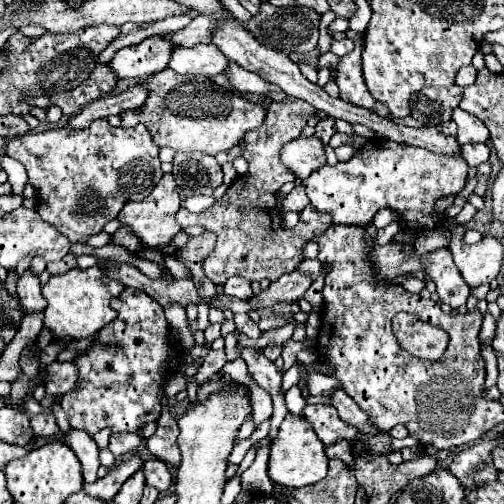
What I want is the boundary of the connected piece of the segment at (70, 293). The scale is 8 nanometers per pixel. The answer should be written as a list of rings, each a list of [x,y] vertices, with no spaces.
[[[93,265],[89,269],[71,269],[61,275],[51,275],[51,279],[43,285],[43,297],[47,299],[45,307],[45,325],[53,331],[55,337],[71,335],[75,339],[97,335],[105,325],[117,319],[117,313],[109,307],[109,301],[117,297],[125,285],[117,279],[109,279],[105,275],[105,265]]]

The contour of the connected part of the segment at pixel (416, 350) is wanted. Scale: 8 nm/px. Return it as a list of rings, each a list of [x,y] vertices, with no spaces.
[[[397,313],[393,317],[393,333],[401,349],[413,353],[413,357],[429,361],[439,361],[449,341],[443,329],[427,325],[411,313]]]

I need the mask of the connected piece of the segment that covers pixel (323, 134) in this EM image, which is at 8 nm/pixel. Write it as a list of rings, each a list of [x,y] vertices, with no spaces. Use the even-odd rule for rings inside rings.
[[[321,117],[321,121],[315,127],[315,135],[327,145],[327,141],[331,139],[331,135],[335,133],[335,119],[333,117]]]

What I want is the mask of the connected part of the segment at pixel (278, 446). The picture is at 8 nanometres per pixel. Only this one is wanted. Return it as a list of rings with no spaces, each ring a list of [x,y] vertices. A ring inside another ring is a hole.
[[[287,413],[277,437],[273,439],[271,445],[271,455],[269,455],[269,465],[267,465],[267,475],[273,481],[273,485],[287,487],[287,489],[299,489],[305,485],[313,485],[327,475],[327,455],[323,451],[323,443],[315,435],[313,427],[309,421],[303,421],[295,413]]]

